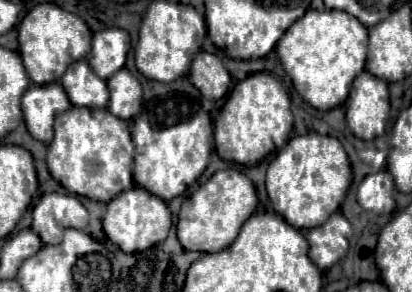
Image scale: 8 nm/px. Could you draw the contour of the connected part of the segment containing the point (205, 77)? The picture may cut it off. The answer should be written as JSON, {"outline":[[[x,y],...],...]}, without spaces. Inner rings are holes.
{"outline":[[[201,51],[191,63],[191,83],[205,99],[221,99],[229,89],[231,75],[217,55]]]}

